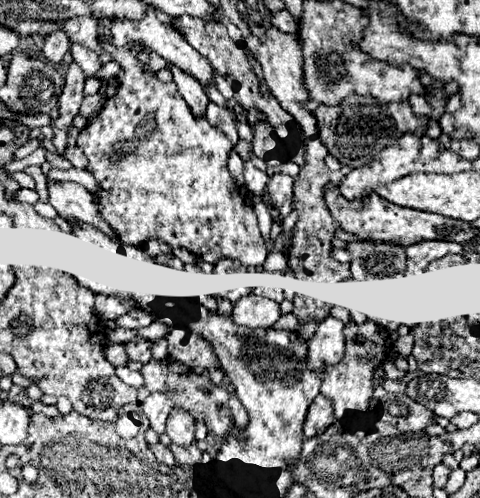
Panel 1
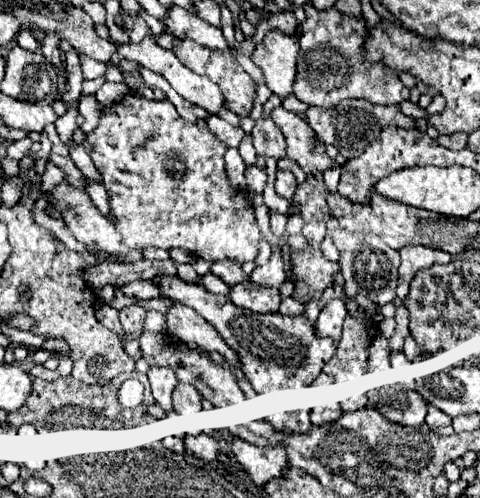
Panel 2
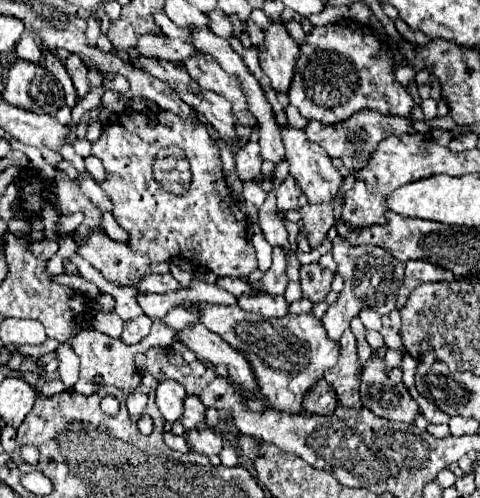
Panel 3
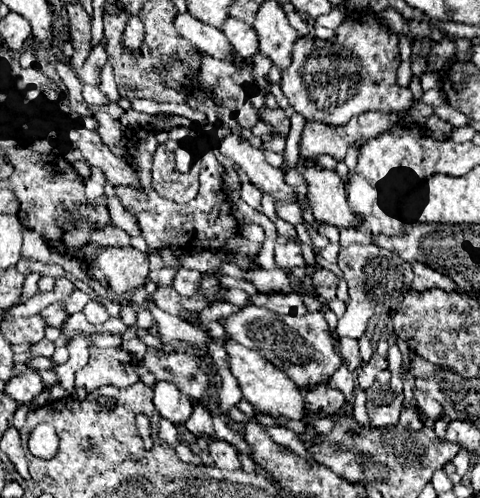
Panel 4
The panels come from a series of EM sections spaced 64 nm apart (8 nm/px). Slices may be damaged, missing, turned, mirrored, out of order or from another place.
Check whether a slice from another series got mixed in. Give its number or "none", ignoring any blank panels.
none

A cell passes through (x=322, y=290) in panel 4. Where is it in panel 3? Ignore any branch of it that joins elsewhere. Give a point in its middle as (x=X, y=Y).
(x=316, y=282)

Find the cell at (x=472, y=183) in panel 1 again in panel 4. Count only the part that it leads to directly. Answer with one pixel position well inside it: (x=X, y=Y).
(x=479, y=197)

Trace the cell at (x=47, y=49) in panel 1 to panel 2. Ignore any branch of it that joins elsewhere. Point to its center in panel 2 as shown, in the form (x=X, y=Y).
(x=51, y=48)

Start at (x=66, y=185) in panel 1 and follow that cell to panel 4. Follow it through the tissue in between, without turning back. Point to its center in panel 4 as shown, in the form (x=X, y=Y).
(x=127, y=269)

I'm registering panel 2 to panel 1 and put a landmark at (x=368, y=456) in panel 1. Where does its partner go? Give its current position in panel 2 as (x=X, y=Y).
(x=377, y=452)

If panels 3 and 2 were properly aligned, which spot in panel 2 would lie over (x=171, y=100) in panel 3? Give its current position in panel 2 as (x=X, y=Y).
(x=170, y=92)

